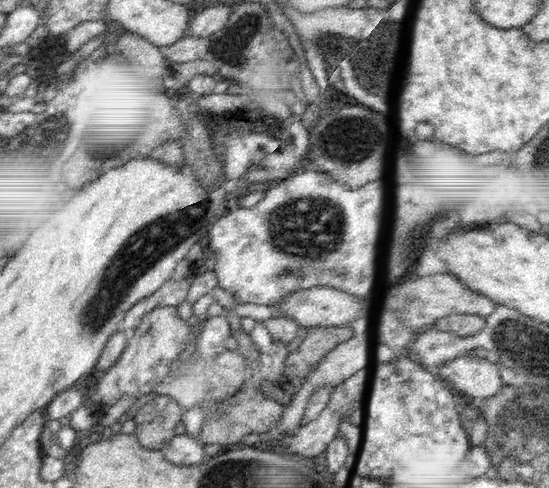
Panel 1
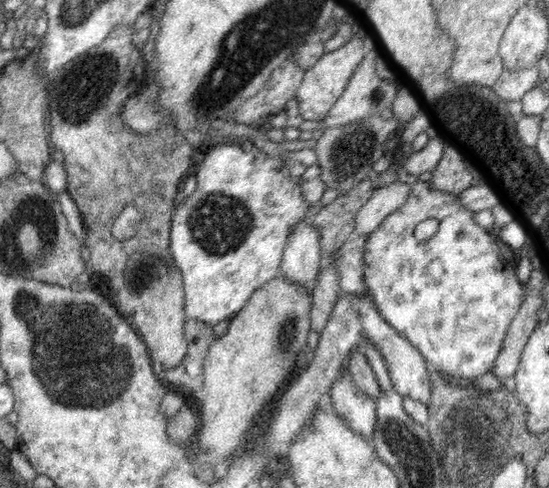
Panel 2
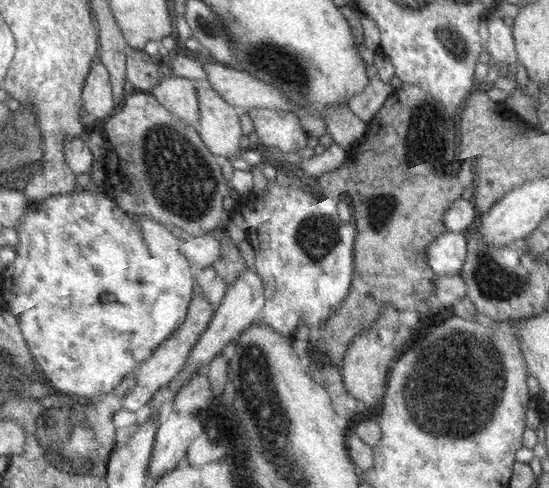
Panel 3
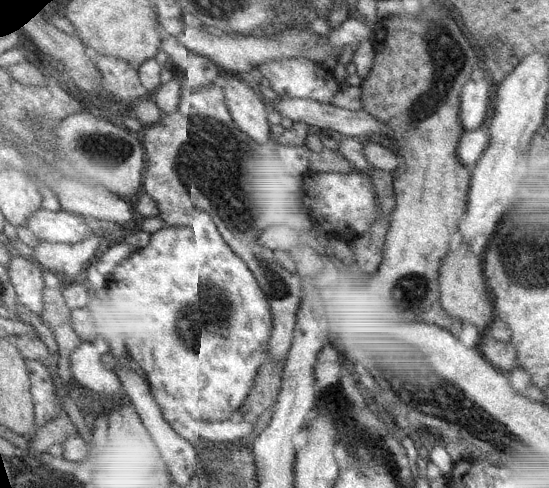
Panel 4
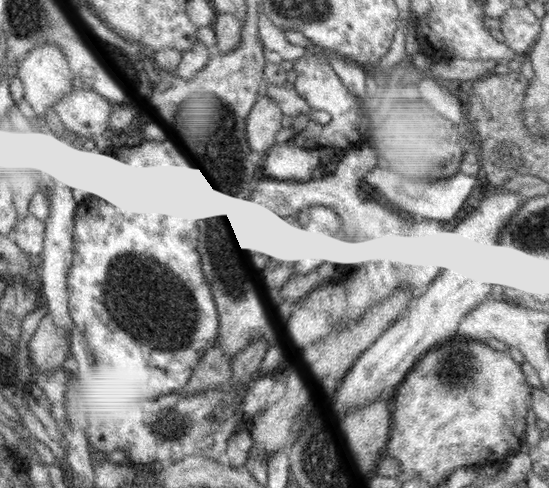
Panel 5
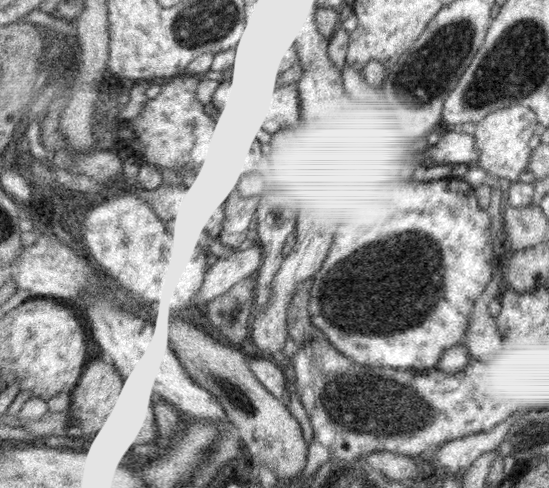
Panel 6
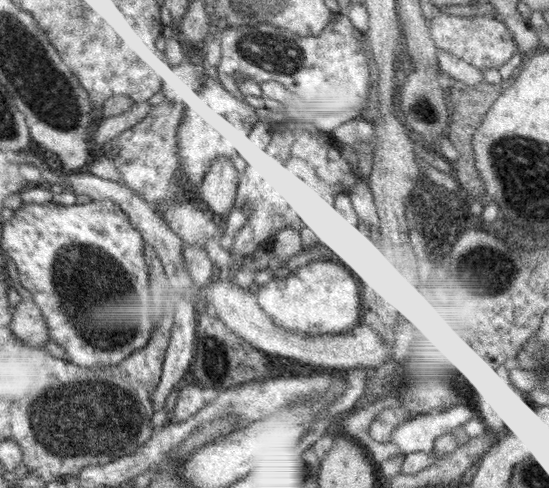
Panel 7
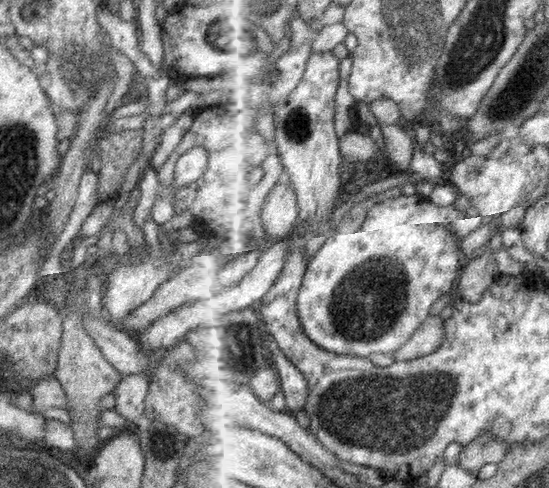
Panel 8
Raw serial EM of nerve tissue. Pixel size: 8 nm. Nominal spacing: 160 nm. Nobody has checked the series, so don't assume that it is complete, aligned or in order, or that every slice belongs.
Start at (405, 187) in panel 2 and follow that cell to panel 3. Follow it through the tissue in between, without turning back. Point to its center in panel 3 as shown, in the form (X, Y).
(204, 250)

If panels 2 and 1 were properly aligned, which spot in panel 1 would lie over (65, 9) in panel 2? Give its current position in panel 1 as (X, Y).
(43, 124)

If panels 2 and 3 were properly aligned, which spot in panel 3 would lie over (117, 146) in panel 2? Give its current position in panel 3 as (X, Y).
(414, 174)

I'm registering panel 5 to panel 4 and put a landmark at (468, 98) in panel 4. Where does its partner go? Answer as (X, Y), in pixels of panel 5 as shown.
(457, 184)

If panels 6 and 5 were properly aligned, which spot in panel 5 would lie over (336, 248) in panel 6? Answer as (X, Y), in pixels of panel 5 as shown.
(205, 269)

